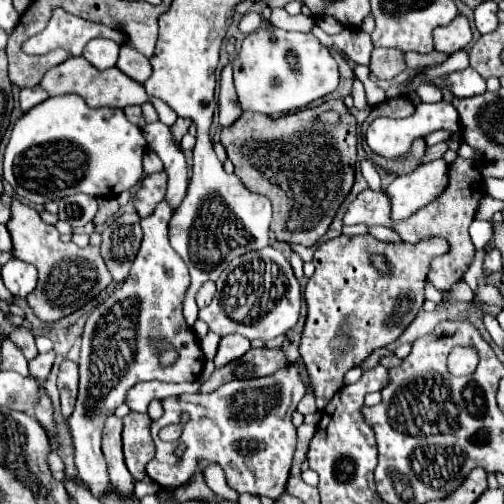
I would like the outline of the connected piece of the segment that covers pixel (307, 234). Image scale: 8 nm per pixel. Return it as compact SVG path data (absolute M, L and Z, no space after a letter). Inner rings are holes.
M335 99L325 101L321 107L303 109L275 119L245 111L233 125L223 127L221 143L227 157L233 161L235 175L241 183L249 191L265 195L271 201L271 231L275 237L279 241L313 247L327 233L339 205L345 201L355 183L355 135L355 117L341 99ZM327 109L337 109L341 125L317 127L317 123L313 123L313 119Z

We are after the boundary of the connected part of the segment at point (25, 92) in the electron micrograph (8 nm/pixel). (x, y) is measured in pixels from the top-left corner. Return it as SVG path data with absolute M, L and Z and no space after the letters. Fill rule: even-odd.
M33 87L33 89L21 89L19 95L19 103L23 111L29 111L31 107L35 107L37 103L45 101L49 95L45 95L45 91L41 91L41 87Z

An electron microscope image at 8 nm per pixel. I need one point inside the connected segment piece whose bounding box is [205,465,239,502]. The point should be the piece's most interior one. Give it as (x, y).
(214, 476)

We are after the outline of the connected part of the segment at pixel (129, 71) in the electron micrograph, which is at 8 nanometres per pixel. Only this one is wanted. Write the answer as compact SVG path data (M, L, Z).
M121 45L119 49L119 61L117 67L131 77L137 83L143 83L145 79L149 79L151 75L151 67L149 67L149 59L145 55L141 55L137 49L133 49L131 45Z

